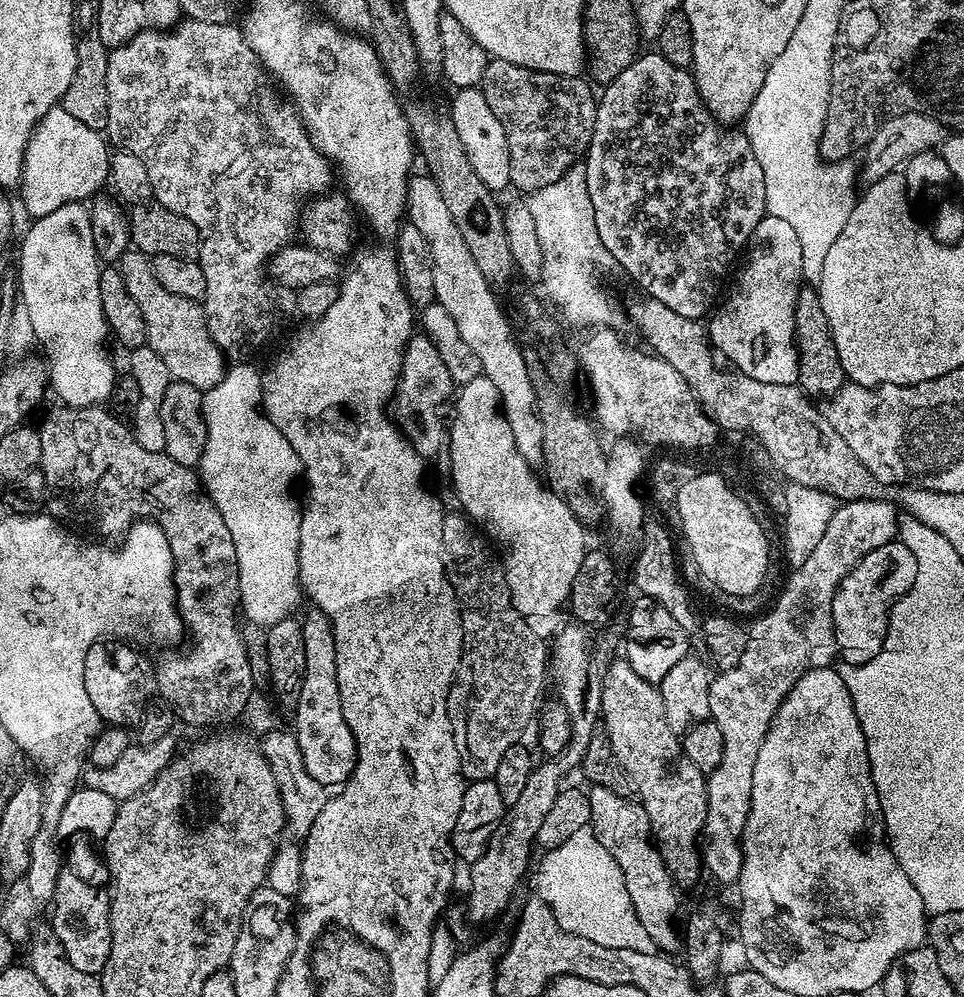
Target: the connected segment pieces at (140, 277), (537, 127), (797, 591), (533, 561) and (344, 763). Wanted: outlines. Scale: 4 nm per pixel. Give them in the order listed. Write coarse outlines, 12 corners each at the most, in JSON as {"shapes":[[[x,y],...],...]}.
{"shapes":[[[127,250],[118,267],[169,377],[218,386],[226,356],[203,307]],[[489,59],[478,90],[506,130],[511,187],[558,182],[587,153],[583,75]],[[884,498],[841,503],[740,664],[711,677],[722,762],[698,847],[742,870],[754,758],[786,694],[837,659],[834,594],[898,536]],[[459,385],[446,459],[463,515],[508,548],[514,606],[562,627],[585,525],[518,454],[500,391]],[[302,616],[294,709],[306,774],[343,786],[356,743],[342,718],[332,623]]]}

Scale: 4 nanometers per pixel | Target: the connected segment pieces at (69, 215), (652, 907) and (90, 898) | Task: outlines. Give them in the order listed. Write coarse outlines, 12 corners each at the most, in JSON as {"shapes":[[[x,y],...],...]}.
{"shapes":[[[92,214],[33,219],[18,296],[61,405],[100,406],[108,353]],[[592,786],[592,833],[657,949],[682,944],[678,885],[635,799]],[[67,841],[50,923],[66,958],[103,972],[110,877],[93,841]]]}

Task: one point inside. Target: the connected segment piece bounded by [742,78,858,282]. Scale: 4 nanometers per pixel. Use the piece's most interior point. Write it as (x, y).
(814, 197)

